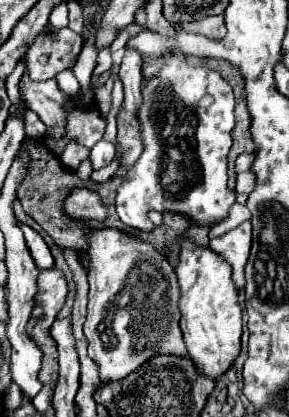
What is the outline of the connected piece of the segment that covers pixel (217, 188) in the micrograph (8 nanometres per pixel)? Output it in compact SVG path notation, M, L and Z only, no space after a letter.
M168 55L164 57L164 65L158 69L154 77L144 81L142 85L142 105L138 107L140 135L144 143L144 151L138 161L130 167L118 167L114 177L122 177L124 181L116 187L116 211L118 217L136 229L150 231L154 229L148 219L148 211L160 213L178 213L188 217L200 227L212 227L228 219L230 207L236 203L236 193L226 185L226 157L232 147L230 131L234 127L234 95L232 87L220 79L220 75L212 69L194 69L188 67L184 57Z

